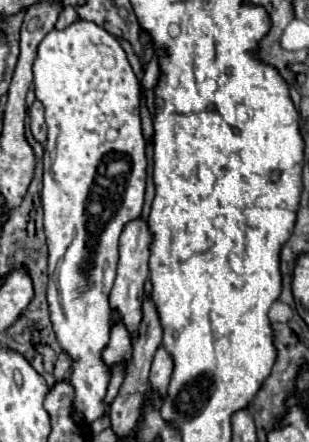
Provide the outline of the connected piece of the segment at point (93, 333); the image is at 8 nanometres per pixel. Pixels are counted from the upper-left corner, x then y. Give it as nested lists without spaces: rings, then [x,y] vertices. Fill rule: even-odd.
[[[79,20],[65,30],[51,30],[37,48],[33,62],[33,92],[45,108],[49,126],[45,146],[45,176],[43,176],[43,214],[45,234],[49,246],[49,310],[53,330],[61,348],[73,360],[73,388],[75,388],[75,420],[91,424],[109,406],[103,402],[109,384],[109,372],[101,364],[101,348],[109,342],[109,292],[115,282],[117,246],[123,226],[141,216],[145,196],[145,140],[139,118],[139,80],[127,60],[121,44],[105,32],[105,28]],[[111,132],[115,138],[111,140]]]

